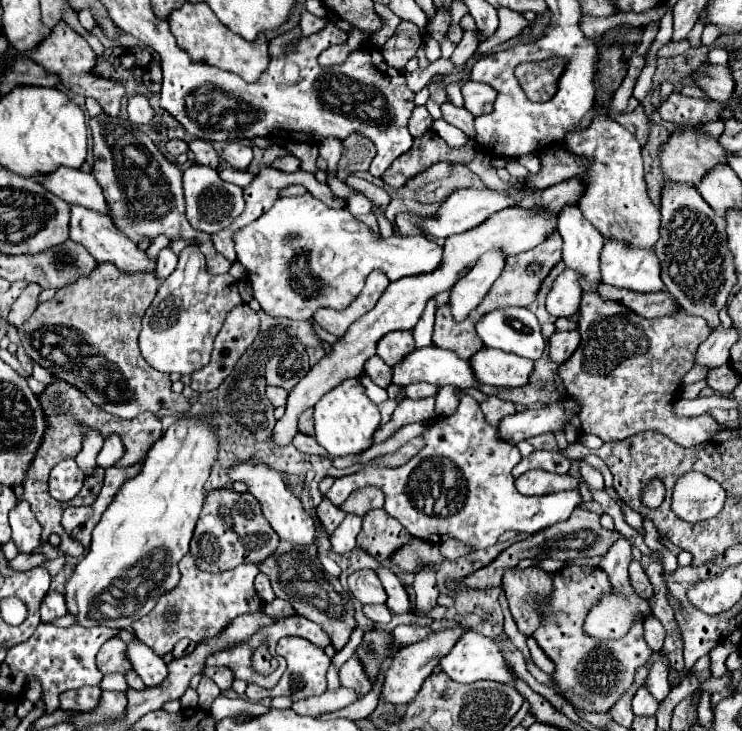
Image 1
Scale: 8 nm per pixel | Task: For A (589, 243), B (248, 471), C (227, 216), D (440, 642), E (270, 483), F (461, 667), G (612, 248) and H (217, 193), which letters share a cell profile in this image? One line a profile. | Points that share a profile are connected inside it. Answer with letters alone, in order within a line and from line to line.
A
B E
C H
D
F
G

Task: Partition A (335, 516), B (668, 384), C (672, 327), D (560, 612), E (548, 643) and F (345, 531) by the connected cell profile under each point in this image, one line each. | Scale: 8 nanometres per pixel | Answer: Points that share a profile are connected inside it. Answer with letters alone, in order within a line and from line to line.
A
B C
D E
F

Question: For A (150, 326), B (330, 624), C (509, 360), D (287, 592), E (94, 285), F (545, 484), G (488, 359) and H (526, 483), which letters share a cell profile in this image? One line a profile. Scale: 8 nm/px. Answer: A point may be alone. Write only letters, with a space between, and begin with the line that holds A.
A
B D
C G
E
F H

